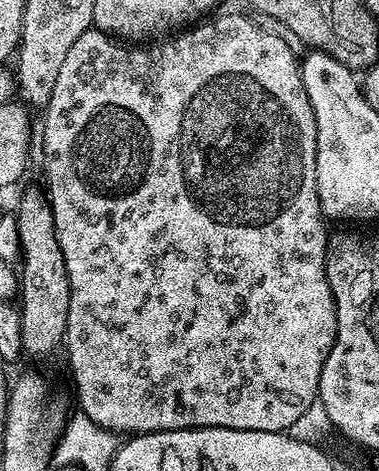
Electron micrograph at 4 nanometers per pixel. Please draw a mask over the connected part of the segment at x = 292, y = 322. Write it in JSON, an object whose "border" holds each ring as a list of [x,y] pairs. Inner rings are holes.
{"border":[[[216,17],[213,21],[205,20],[195,27],[185,28],[159,43],[148,43],[143,47],[133,47],[121,43],[117,38],[110,37],[98,28],[90,28],[82,34],[74,47],[66,55],[54,82],[54,95],[50,95],[50,103],[42,110],[44,117],[44,169],[48,172],[46,192],[52,205],[54,227],[58,235],[58,247],[62,247],[62,259],[66,259],[66,275],[70,279],[70,311],[66,315],[66,331],[64,345],[68,349],[68,369],[72,372],[72,381],[76,384],[76,401],[79,412],[84,413],[98,427],[111,429],[120,435],[137,433],[168,433],[181,429],[205,429],[206,427],[226,427],[242,431],[270,431],[282,433],[287,431],[306,411],[306,407],[317,404],[322,379],[322,367],[326,363],[326,355],[330,355],[330,347],[336,338],[336,301],[330,291],[330,283],[326,279],[326,255],[328,254],[329,226],[316,186],[316,124],[314,111],[310,107],[310,99],[306,95],[306,87],[302,83],[298,53],[291,49],[282,38],[260,25],[255,25],[248,17]]]}

